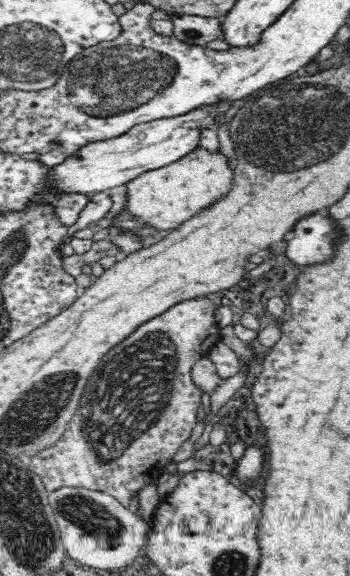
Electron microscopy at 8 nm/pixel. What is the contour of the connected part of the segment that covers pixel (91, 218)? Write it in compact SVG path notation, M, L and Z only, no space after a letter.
M102 192L93 193L90 197L90 204L80 212L77 222L67 228L67 234L62 238L62 241L56 249L62 254L60 247L63 244L70 244L71 240L75 237L75 233L91 228L97 220L102 220L107 214L110 214L113 202L108 194Z

